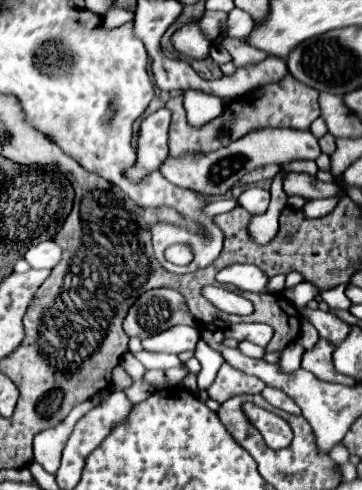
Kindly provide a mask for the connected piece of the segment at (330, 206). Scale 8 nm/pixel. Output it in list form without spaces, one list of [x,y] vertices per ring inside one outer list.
[[[328,198],[308,200],[308,202],[304,204],[302,212],[304,212],[304,216],[306,216],[306,218],[322,218],[322,216],[330,214],[330,212],[336,208],[336,204],[338,204],[338,202],[340,202],[340,200],[328,200]]]

